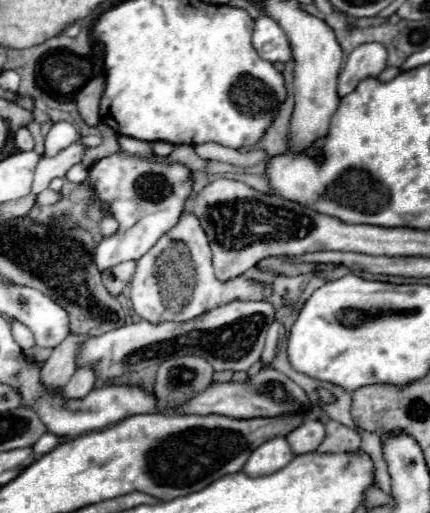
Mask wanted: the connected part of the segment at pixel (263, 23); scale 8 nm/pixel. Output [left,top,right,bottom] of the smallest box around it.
[253,16,291,64]

